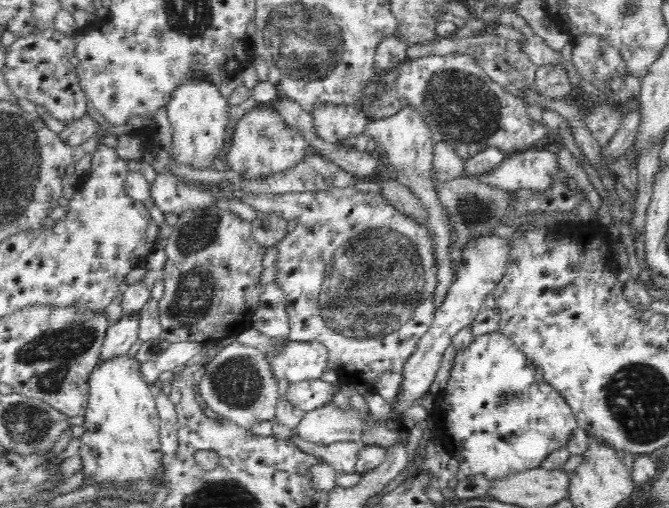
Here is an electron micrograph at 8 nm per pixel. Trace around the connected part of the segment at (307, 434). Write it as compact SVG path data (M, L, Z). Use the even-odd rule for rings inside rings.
M331 403L305 413L293 432L296 432L300 440L314 444L328 445L344 440L359 443L364 430L374 426L366 423L368 417L370 414L364 414L354 408L348 411L338 410Z

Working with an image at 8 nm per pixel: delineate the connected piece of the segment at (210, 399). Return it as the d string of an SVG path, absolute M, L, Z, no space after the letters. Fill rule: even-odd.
M234 341L222 347L218 354L204 365L206 372L200 380L197 391L201 393L206 405L221 416L234 422L240 429L250 429L254 424L269 420L276 416L279 386L272 377L272 367L265 354L256 347L244 346Z

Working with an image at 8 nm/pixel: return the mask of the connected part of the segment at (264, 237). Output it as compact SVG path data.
M257 210L251 222L251 235L261 247L276 246L288 234L287 221L275 212Z

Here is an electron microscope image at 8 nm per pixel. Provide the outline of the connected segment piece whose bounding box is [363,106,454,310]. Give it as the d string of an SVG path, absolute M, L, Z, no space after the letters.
M402 108L398 114L382 120L370 120L363 130L377 144L377 152L392 166L396 174L396 182L409 188L424 205L427 217L424 222L427 228L435 258L436 284L433 292L433 310L438 310L448 296L449 288L454 282L454 266L452 266L452 222L450 211L436 189L436 179L433 172L433 142L427 124L421 119L419 112L413 108Z

